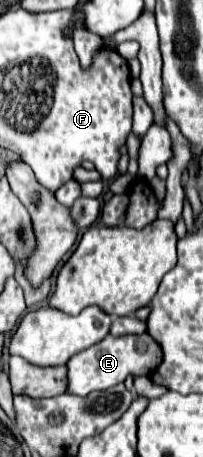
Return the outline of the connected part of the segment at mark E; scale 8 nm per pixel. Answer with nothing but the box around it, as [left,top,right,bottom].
[66,334,162,396]

